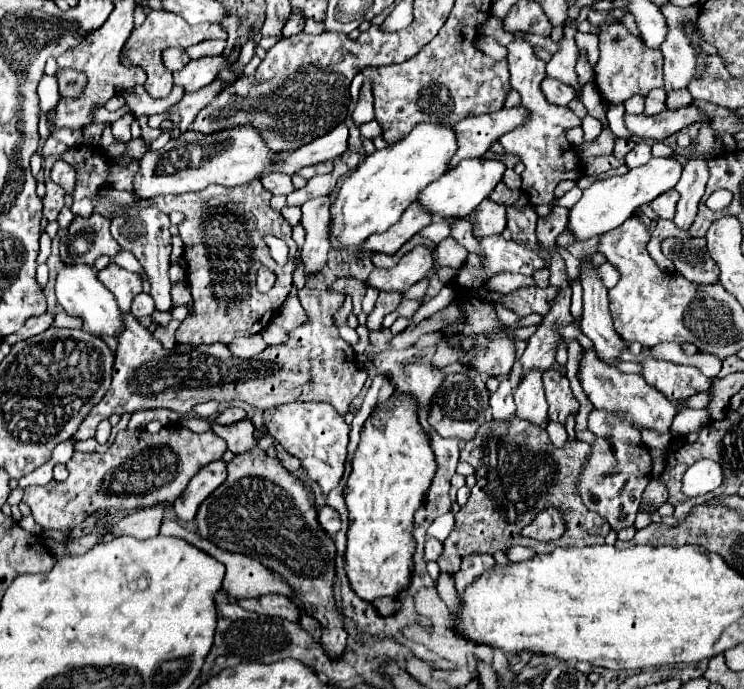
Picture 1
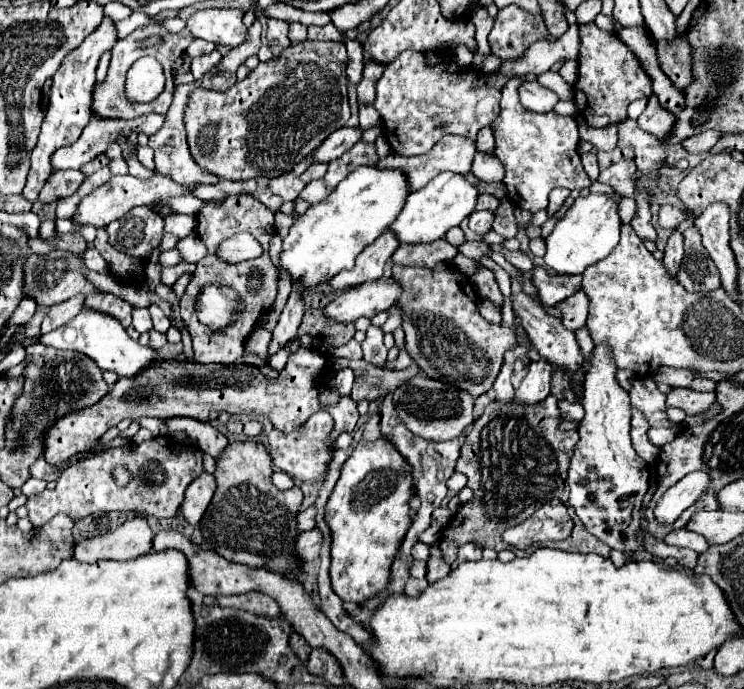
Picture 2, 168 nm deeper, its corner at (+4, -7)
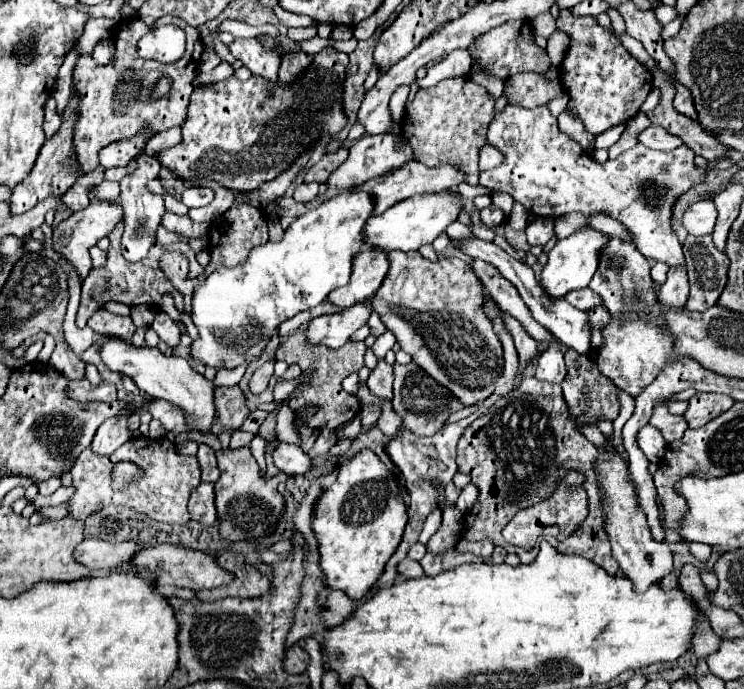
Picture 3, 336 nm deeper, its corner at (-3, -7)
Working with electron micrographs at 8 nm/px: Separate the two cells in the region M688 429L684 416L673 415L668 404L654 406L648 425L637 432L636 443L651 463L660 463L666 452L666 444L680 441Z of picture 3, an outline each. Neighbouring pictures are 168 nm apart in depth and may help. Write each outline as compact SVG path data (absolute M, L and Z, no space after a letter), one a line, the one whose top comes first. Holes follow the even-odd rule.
M664 403L654 406L654 413L648 425L658 429L665 444L680 441L681 436L688 429L688 423L684 416L673 415L668 410L668 404Z
M645 425L640 432L637 432L636 443L649 462L661 462L666 452L666 444L658 429L651 425Z

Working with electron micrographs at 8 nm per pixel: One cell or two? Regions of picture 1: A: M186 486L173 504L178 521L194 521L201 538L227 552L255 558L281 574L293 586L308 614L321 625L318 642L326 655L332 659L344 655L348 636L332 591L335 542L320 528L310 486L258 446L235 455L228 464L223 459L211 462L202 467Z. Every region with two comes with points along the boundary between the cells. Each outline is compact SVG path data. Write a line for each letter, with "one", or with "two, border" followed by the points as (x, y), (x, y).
A: two, border (227, 464), (225, 480), (198, 507), (194, 521)

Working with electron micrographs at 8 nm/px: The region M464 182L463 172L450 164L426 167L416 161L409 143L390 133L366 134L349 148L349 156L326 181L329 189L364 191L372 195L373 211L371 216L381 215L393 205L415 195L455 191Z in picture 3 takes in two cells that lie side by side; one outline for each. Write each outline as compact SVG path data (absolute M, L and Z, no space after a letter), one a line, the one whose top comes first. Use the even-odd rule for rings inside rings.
M390 133L371 135L366 134L361 139L349 148L349 156L326 181L326 186L329 189L339 190L354 190L354 187L359 187L363 183L390 171L403 168L411 161L414 161L414 153L410 148L409 143L402 138Z
M414 160L407 163L403 168L377 175L377 177L373 177L373 179L363 183L363 185L354 187L354 192L364 191L372 195L374 206L371 216L377 216L393 207L393 205L400 203L400 201L409 199L409 197L437 193L445 190L455 191L462 182L464 182L463 172L456 169L453 165L444 164L430 168Z

